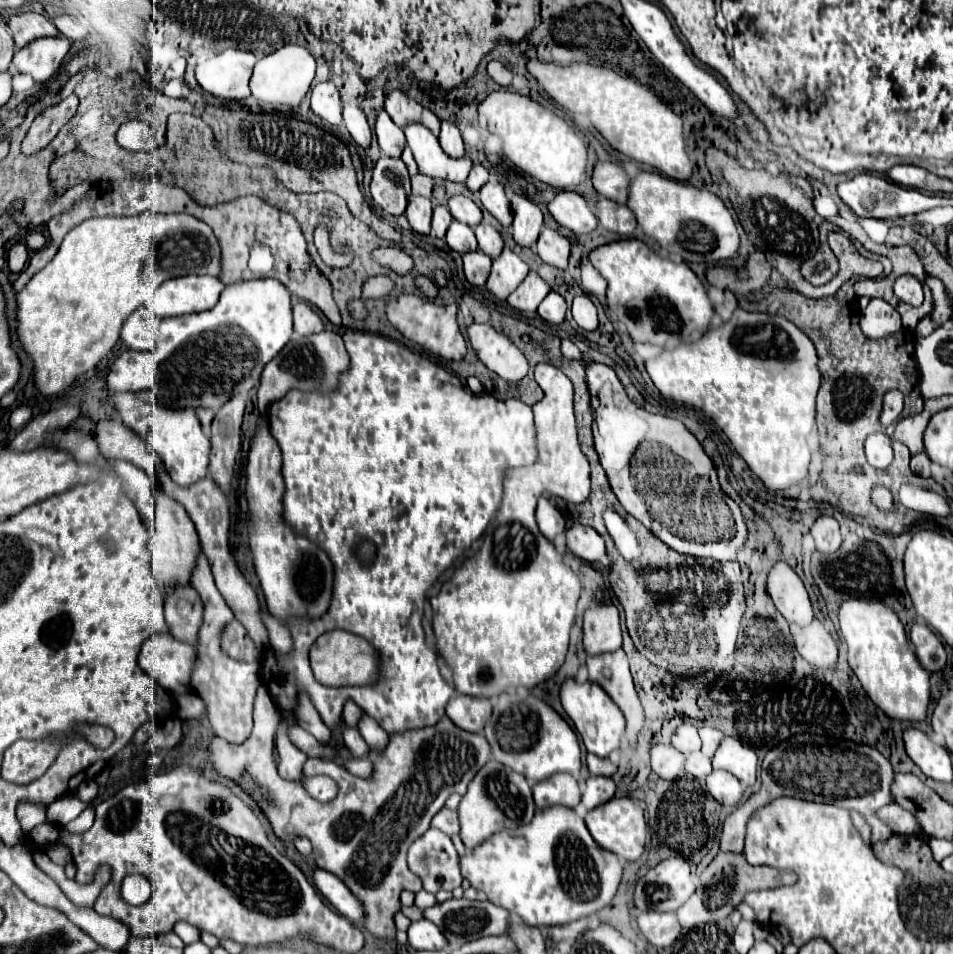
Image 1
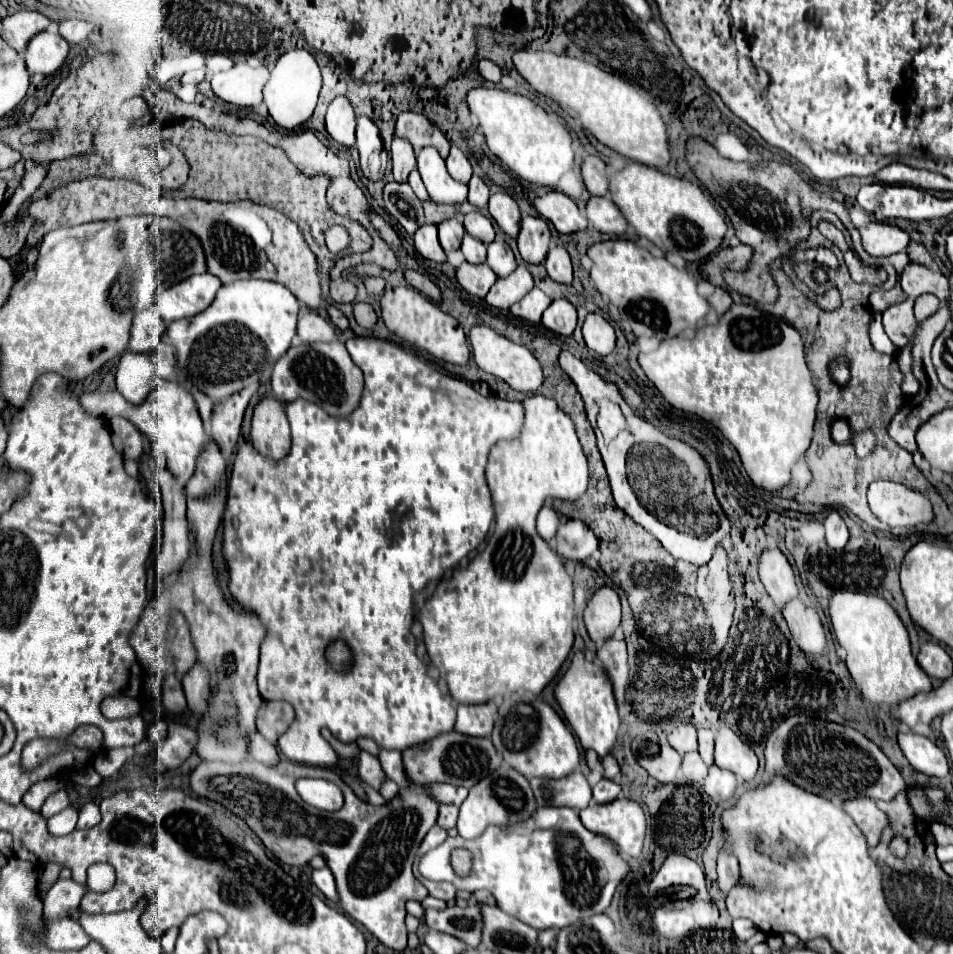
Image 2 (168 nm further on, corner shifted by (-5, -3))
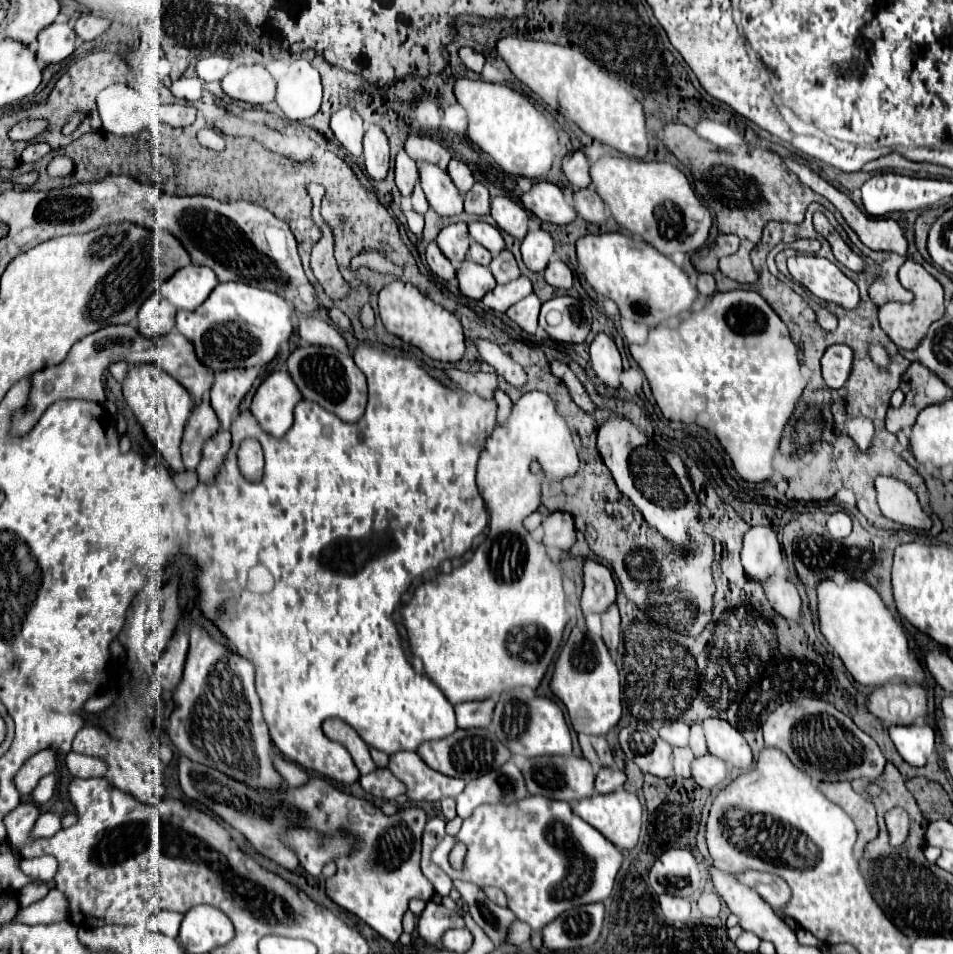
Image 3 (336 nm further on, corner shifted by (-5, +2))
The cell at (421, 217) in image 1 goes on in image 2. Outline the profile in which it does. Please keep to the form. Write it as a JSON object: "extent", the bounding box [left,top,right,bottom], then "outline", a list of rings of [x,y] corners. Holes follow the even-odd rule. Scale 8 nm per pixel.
{"extent":[413,224,445,262],"outline":[[[423,224],[419,232],[413,234],[415,248],[423,258],[435,260],[435,262],[445,262],[445,252],[437,240],[437,226],[435,224]]]}

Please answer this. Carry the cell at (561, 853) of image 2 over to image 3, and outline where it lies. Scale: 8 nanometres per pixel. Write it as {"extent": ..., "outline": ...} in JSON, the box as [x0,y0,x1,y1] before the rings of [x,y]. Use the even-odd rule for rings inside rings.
{"extent":[433,795,623,931],"outline":[[[535,795],[511,805],[499,803],[477,807],[475,813],[463,821],[463,827],[455,837],[447,835],[443,839],[443,843],[433,851],[433,859],[451,879],[471,881],[481,889],[499,887],[507,895],[509,909],[517,915],[517,919],[527,923],[533,931],[541,931],[545,923],[551,923],[557,915],[571,907],[605,901],[613,889],[615,875],[621,867],[623,855],[595,827],[591,827],[583,819],[577,819],[569,803],[551,803],[551,799]],[[457,841],[467,847],[463,869],[459,871],[453,869],[449,863],[449,853],[457,845]]]}

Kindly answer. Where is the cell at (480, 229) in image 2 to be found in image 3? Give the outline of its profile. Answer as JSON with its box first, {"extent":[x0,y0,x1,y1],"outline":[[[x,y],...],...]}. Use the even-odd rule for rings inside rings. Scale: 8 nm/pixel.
{"extent":[469,221,505,255],"outline":[[[473,221],[469,223],[469,233],[471,237],[481,243],[485,249],[489,249],[493,255],[499,255],[503,249],[505,249],[505,241],[499,233],[497,227],[489,225],[489,223],[483,223],[483,221]]]}

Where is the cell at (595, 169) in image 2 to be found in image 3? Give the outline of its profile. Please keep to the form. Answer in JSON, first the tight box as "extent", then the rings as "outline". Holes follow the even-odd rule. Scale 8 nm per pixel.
{"extent":[561,151,589,187],"outline":[[[569,151],[561,161],[561,171],[567,177],[567,181],[575,187],[589,187],[589,163],[583,155],[583,151]]]}

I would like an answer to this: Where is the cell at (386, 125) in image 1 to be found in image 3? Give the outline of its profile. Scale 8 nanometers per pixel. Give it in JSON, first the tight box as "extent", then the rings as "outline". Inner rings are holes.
{"extent":[395,151,419,197],"outline":[[[399,151],[399,155],[395,157],[395,183],[401,195],[409,197],[417,181],[419,181],[417,163],[405,151]]]}

